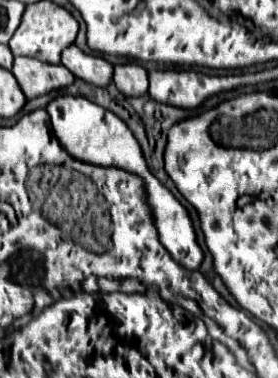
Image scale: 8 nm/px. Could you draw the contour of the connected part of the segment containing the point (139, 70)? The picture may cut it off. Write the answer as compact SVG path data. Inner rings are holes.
M137 63L117 65L113 83L127 97L141 97L141 95L145 95L149 91L147 71L141 65L137 65Z

